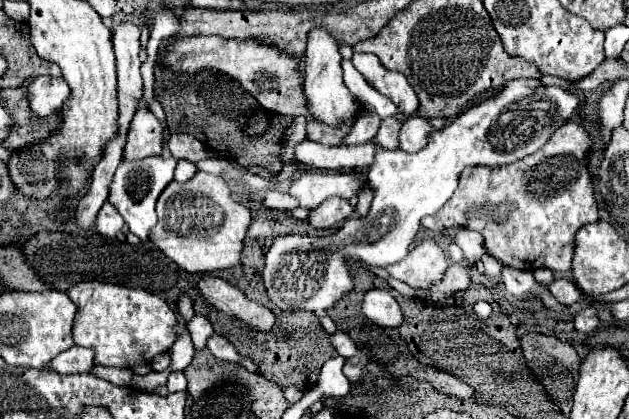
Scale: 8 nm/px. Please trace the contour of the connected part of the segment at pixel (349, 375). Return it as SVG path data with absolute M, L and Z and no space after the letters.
M346 361L343 366L343 373L352 385L358 385L362 381L362 368Z

